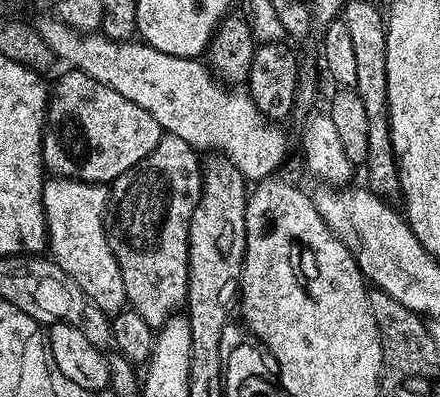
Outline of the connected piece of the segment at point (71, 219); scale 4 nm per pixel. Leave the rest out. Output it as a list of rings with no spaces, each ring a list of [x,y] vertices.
[[[49,176],[41,193],[41,203],[45,212],[45,233],[47,250],[52,261],[57,263],[86,296],[93,301],[106,316],[121,313],[126,309],[127,288],[123,288],[123,272],[111,252],[107,211],[111,201],[111,190],[100,182],[80,182],[74,178]]]

